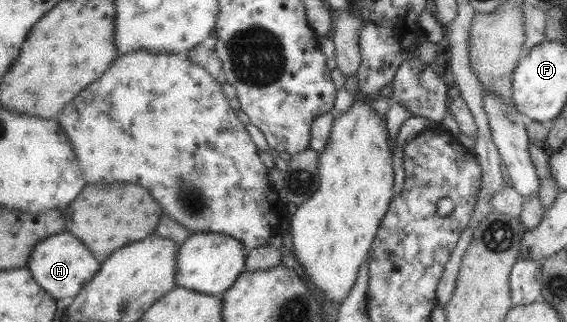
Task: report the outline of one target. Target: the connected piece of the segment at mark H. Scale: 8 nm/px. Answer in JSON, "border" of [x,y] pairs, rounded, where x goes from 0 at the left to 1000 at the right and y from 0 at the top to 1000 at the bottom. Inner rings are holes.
{"border":[[[118,717],[88,730],[71,755],[63,755],[60,773],[51,786],[48,814],[46,835],[60,857],[60,873],[101,932],[132,925],[162,860],[171,854],[173,835],[180,829],[160,780],[145,758],[145,748]]]}

